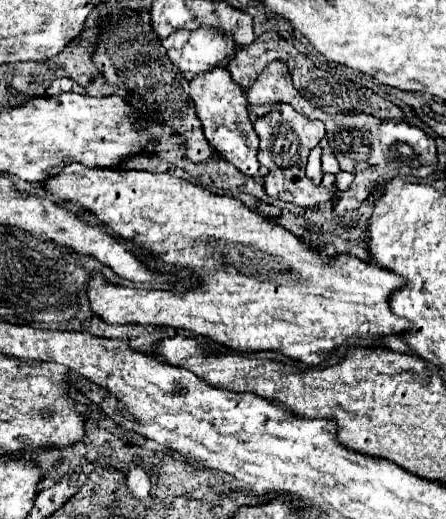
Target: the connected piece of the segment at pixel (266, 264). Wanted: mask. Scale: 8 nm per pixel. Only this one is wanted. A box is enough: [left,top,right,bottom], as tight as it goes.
[46,162,410,364]

